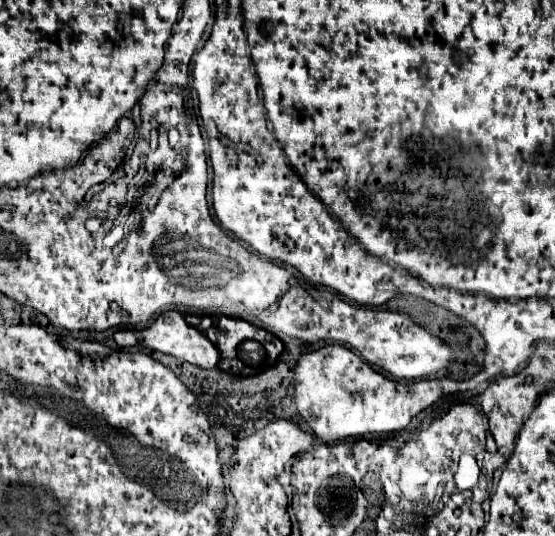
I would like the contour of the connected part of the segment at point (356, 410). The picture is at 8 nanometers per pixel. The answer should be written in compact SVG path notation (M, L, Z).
M326 344L304 354L294 368L294 400L298 414L322 442L336 442L370 432L388 434L404 430L418 412L438 398L442 396L438 396L436 378L416 382L390 380L340 344Z

